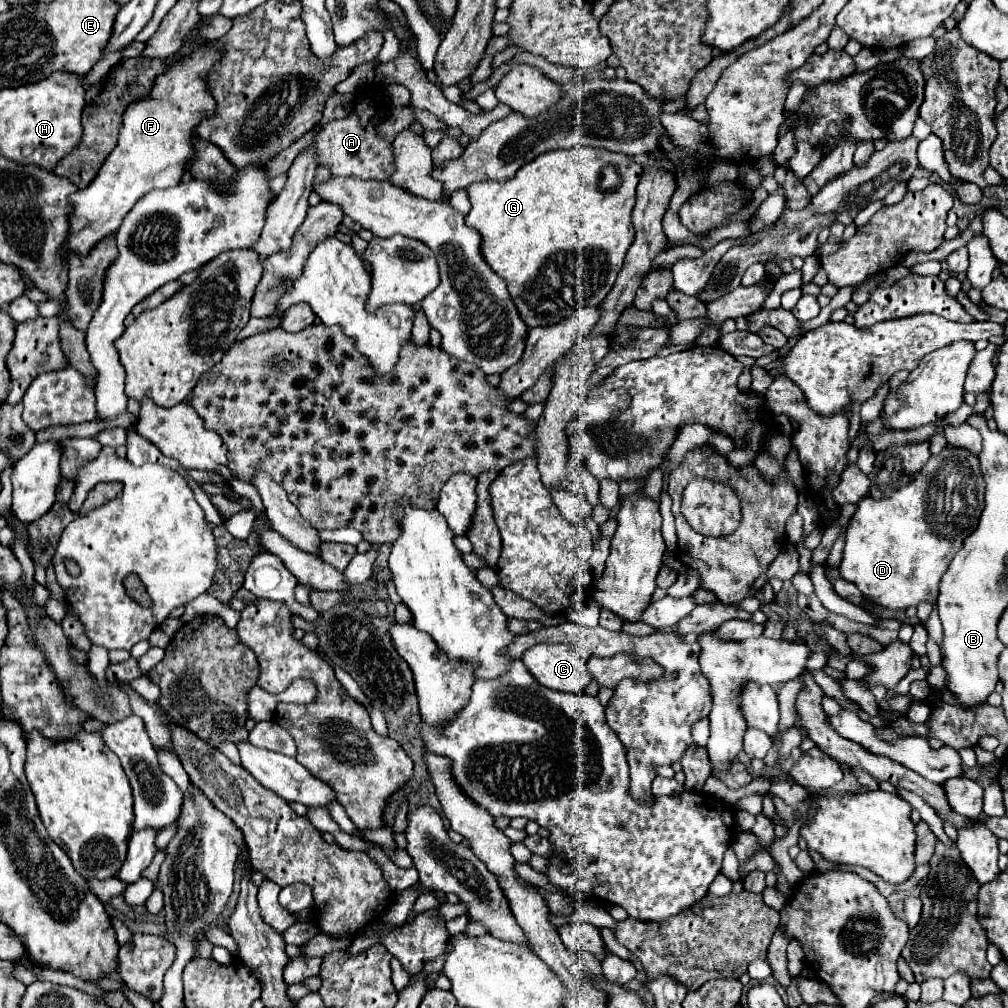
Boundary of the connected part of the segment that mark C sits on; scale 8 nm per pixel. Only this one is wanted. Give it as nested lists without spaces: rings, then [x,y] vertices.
[[[538,644],[522,654],[522,662],[526,664],[528,672],[538,680],[538,684],[568,694],[580,694],[590,684],[590,672],[586,668],[588,658],[590,652],[586,652],[586,648],[568,646],[568,644]]]

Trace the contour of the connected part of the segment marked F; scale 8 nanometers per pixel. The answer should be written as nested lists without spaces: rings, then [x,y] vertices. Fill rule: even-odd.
[[[210,48],[204,50],[194,50],[188,58],[180,60],[180,64],[176,64],[168,74],[158,76],[158,80],[154,82],[154,90],[132,102],[126,108],[124,114],[124,122],[120,128],[120,136],[118,136],[118,144],[116,148],[110,152],[110,156],[106,158],[106,164],[102,164],[98,176],[88,184],[88,188],[78,190],[74,194],[70,194],[70,230],[68,236],[62,244],[62,252],[64,252],[64,260],[68,256],[72,256],[72,252],[76,256],[88,256],[90,248],[94,248],[94,244],[98,244],[100,240],[104,240],[106,236],[114,234],[120,224],[122,218],[130,212],[130,208],[150,190],[154,188],[170,188],[176,186],[192,158],[192,136],[194,136],[194,128],[198,126],[198,122],[214,112],[214,98],[210,96],[208,88],[206,88],[206,72],[212,68],[212,64],[220,60],[220,52],[214,52]]]

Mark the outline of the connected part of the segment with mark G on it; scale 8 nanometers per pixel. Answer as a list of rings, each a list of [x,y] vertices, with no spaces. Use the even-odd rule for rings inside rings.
[[[566,148],[536,156],[508,182],[470,184],[472,210],[466,224],[482,234],[482,254],[508,284],[508,292],[528,328],[550,326],[586,304],[600,304],[612,290],[624,256],[634,242],[632,208],[642,166],[634,158],[610,150]]]

